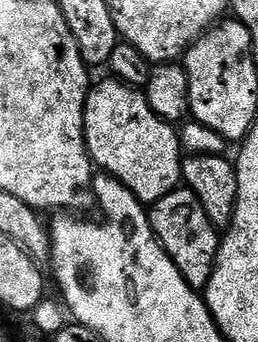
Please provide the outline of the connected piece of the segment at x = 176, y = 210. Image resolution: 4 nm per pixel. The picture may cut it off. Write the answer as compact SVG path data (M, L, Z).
M186 187L176 188L170 195L158 199L155 205L151 206L148 221L152 224L156 242L164 248L174 267L178 267L182 279L186 279L191 289L207 290L210 275L216 266L221 234L216 226L210 223L206 211L202 211L198 195L194 195Z

